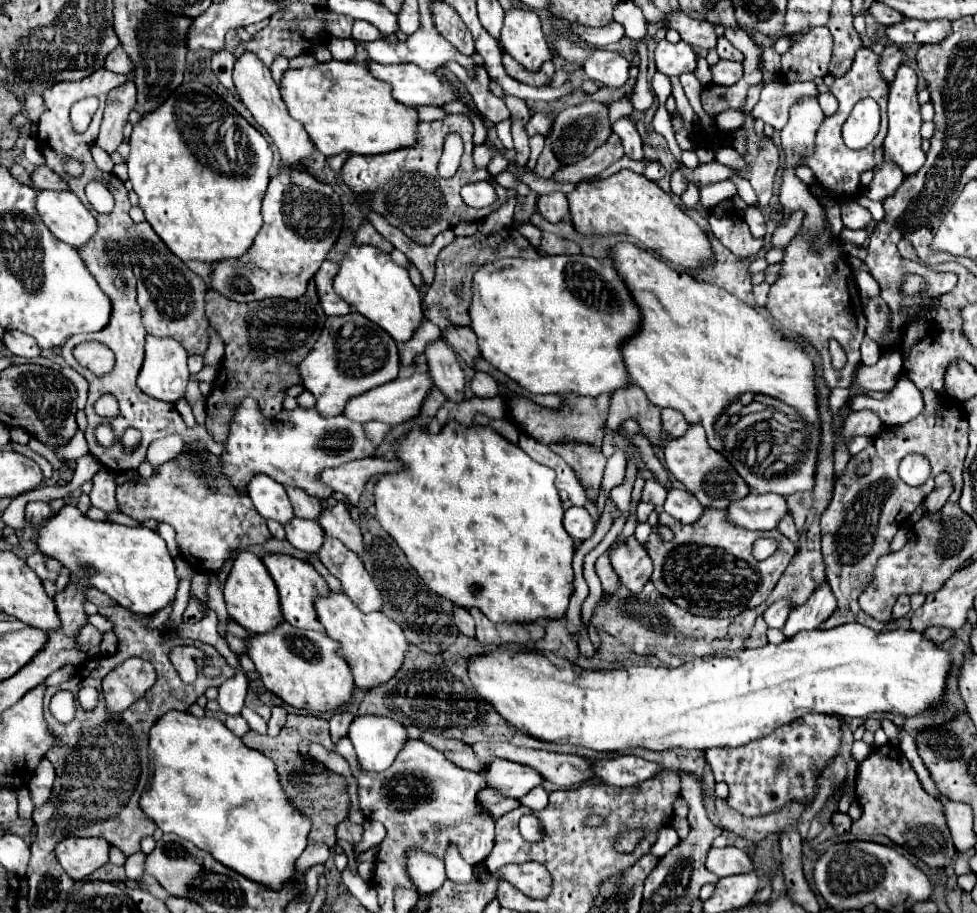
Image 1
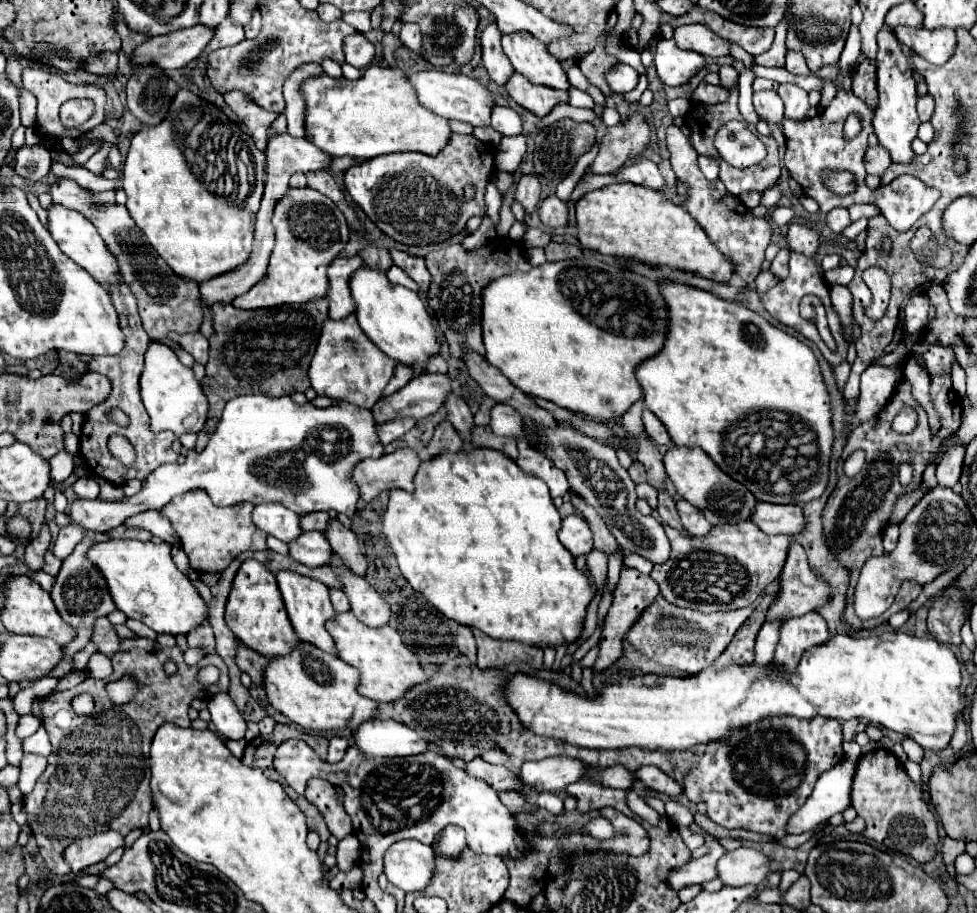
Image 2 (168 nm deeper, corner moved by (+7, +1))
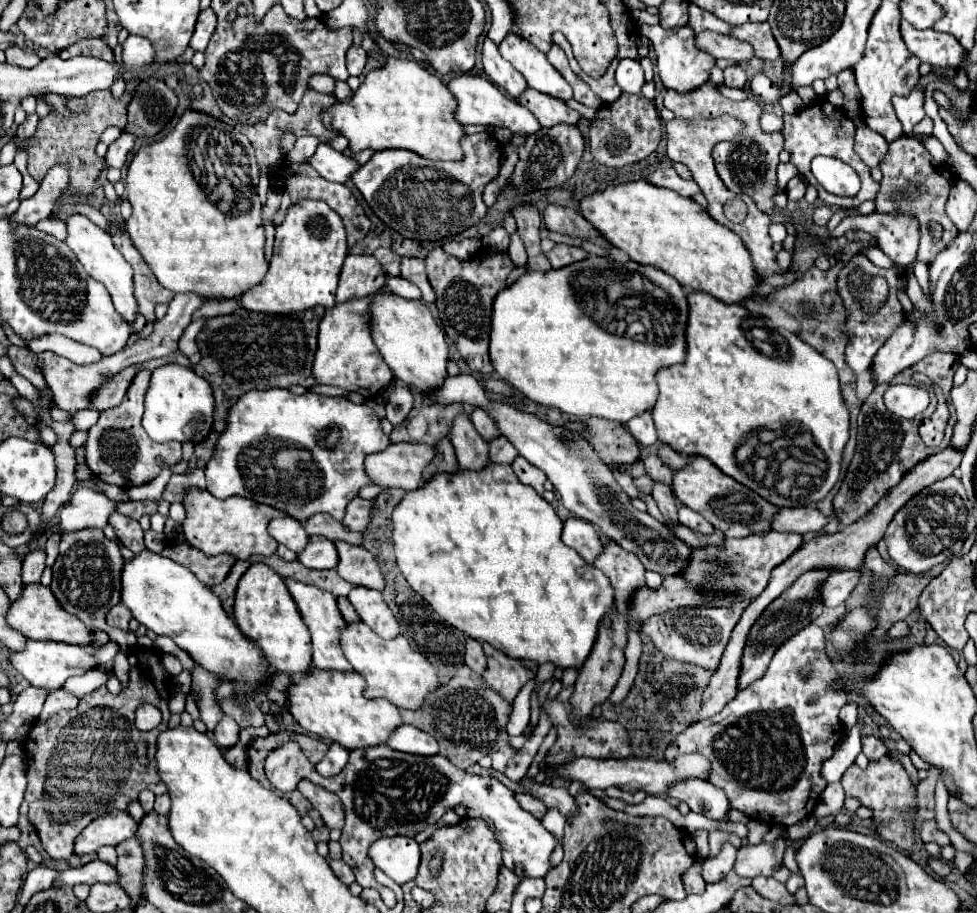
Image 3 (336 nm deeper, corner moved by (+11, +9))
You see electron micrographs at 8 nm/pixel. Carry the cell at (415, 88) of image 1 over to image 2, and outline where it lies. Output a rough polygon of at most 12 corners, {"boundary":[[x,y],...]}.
{"boundary":[[411,72],[419,102],[447,120],[489,126],[495,98],[477,80]]}

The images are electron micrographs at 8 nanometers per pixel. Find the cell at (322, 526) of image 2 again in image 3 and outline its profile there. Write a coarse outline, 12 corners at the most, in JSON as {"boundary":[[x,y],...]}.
{"boundary":[[313,514],[305,524],[309,536],[361,544],[329,514]]}

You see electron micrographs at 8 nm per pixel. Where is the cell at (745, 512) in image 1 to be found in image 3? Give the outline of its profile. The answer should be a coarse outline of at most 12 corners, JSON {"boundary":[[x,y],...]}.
{"boundary":[[813,506],[777,508],[775,532],[815,532],[827,518]]}

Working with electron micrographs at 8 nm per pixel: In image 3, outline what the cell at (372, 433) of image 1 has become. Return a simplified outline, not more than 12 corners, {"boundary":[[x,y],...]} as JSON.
{"boundary":[[405,382],[397,384],[387,402],[387,420],[405,422],[415,406]]}

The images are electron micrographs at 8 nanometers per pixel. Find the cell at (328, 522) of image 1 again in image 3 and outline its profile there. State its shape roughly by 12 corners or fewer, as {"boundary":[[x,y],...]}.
{"boundary":[[337,540],[337,572],[353,586],[383,590],[379,566],[363,546]]}

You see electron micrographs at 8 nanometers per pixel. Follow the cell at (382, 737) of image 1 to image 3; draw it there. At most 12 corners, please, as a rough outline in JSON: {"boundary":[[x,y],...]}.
{"boundary":[[409,724],[397,726],[387,740],[393,750],[433,756],[437,740]]}

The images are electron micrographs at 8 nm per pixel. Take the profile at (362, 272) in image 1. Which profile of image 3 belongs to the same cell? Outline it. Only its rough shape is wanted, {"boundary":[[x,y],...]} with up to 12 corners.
{"boundary":[[385,288],[371,338],[415,392],[447,374],[445,332],[421,300]]}

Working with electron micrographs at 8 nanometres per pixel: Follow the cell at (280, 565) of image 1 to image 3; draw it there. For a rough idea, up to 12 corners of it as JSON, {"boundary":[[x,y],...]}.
{"boundary":[[285,578],[311,634],[317,668],[353,670],[337,630],[335,596]]}

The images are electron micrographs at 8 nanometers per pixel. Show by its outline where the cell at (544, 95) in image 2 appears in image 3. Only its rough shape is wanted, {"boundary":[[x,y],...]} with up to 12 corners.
{"boundary":[[527,88],[517,98],[539,124],[577,124],[565,100]]}

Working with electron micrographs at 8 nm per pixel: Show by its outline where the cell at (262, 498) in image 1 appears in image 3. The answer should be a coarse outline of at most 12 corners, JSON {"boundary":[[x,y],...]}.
{"boundary":[[283,516],[269,522],[269,534],[293,552],[309,540],[297,518]]}

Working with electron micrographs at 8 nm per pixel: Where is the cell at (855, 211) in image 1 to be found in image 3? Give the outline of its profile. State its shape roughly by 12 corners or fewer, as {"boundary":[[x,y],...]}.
{"boundary":[[819,206],[813,212],[813,222],[825,226],[831,216],[831,206]]}

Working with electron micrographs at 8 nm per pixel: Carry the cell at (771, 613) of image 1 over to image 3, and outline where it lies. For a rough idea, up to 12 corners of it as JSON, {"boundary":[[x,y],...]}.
{"boundary":[[831,572],[819,584],[825,608],[847,600],[859,572]]}

